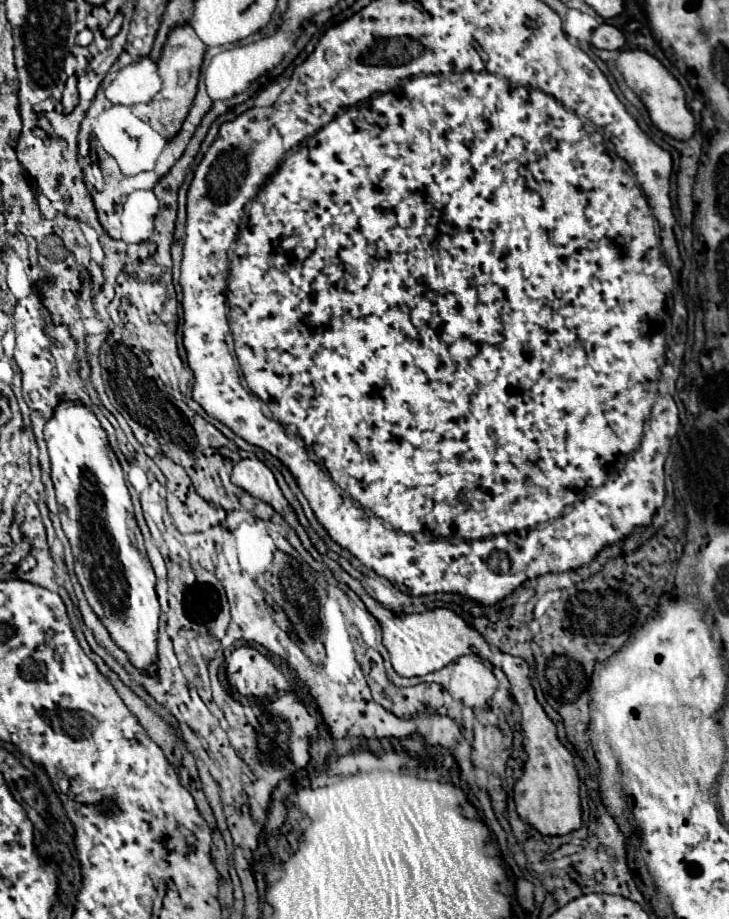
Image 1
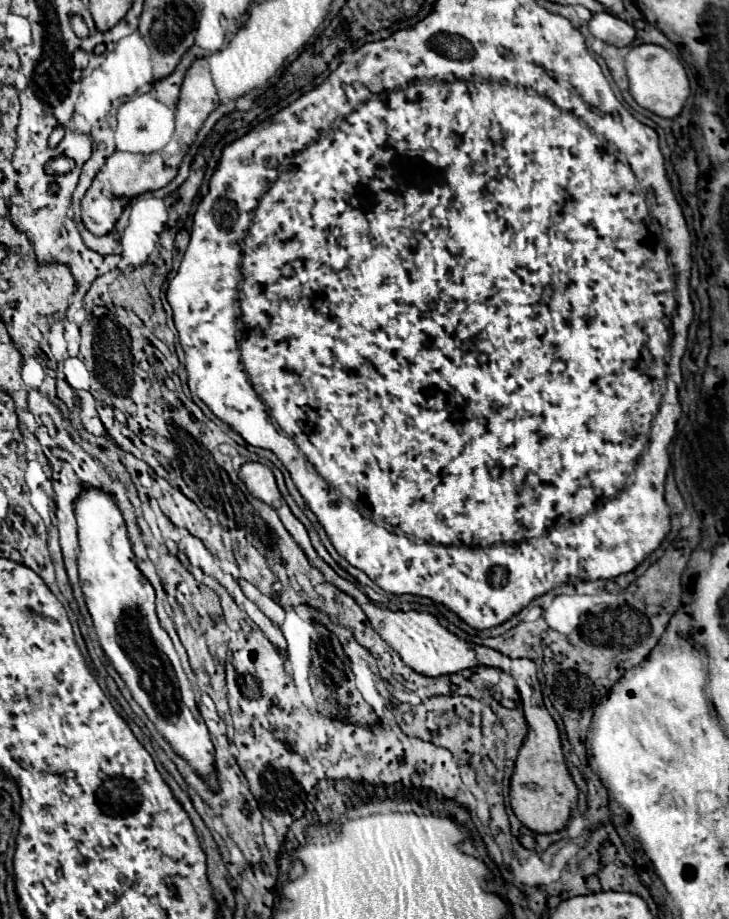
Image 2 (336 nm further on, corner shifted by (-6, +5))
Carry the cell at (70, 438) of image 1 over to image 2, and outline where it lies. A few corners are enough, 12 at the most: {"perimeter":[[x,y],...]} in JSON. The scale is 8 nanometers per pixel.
{"perimeter":[[110,494],[76,500],[104,654],[216,790],[208,728]]}

